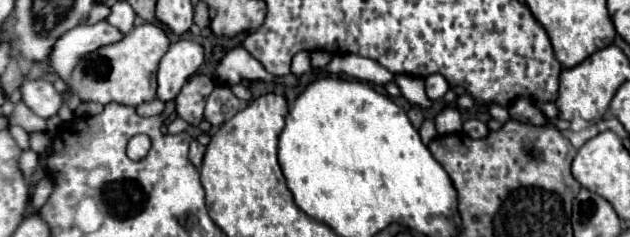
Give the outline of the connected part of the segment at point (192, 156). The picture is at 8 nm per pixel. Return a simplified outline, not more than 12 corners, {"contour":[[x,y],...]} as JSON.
{"contour":[[191,141],[189,161],[199,169],[205,147],[199,141]]}

